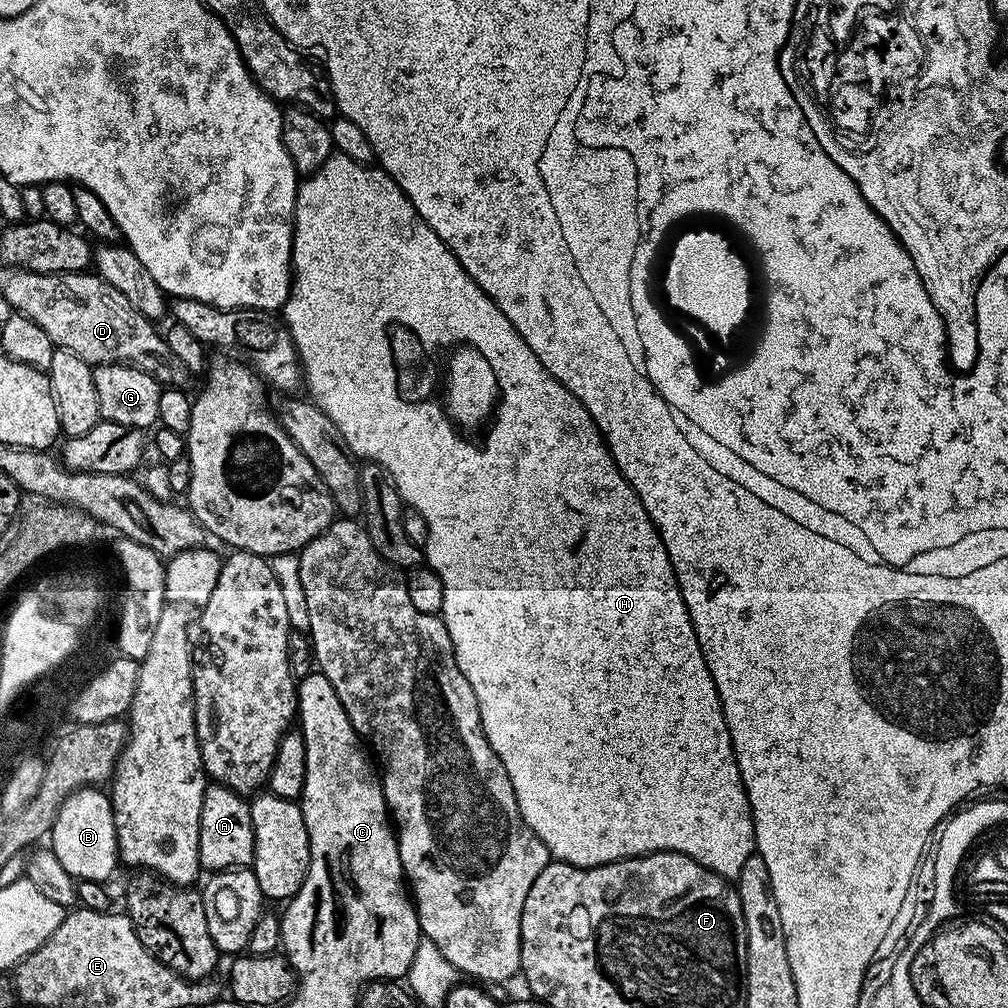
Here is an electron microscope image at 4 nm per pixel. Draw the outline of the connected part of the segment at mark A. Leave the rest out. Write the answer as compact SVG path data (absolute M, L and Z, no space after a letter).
M215 782L209 783L204 789L198 834L198 858L201 869L208 874L251 865L254 858L252 806L241 793Z

